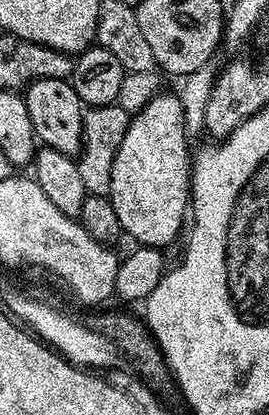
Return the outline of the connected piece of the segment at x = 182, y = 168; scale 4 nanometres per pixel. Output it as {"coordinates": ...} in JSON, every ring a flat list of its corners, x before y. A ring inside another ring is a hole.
{"coordinates":[[157,93,141,111,132,115,127,128,127,136,123,136,123,144,119,144,119,152,115,152,115,164,111,164,111,188,109,199,115,208,115,216,119,216,119,224,126,235,134,238,134,243,154,248,165,248,168,242,177,238,181,225,186,225,187,211,191,206,191,149,190,135,185,133,183,120,183,104,176,93]]}

